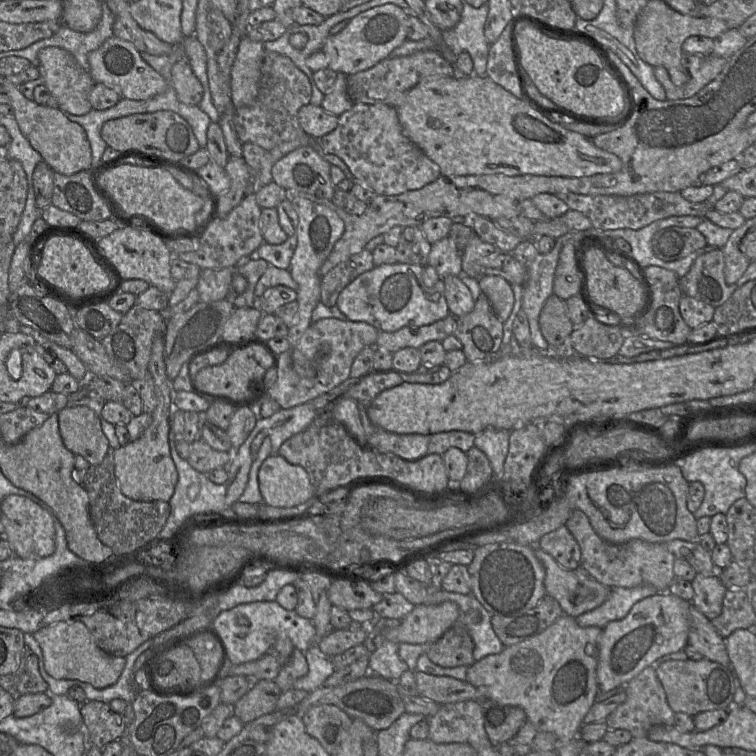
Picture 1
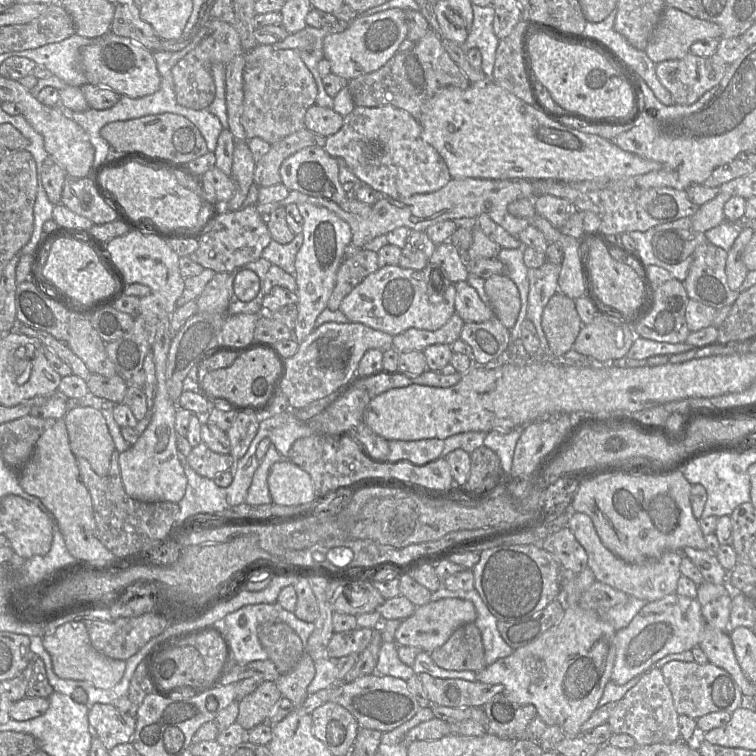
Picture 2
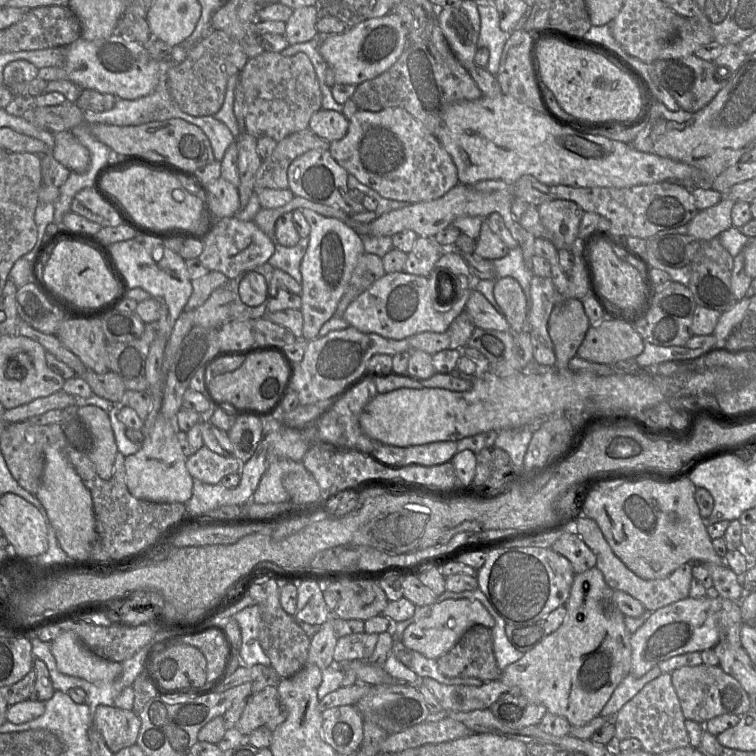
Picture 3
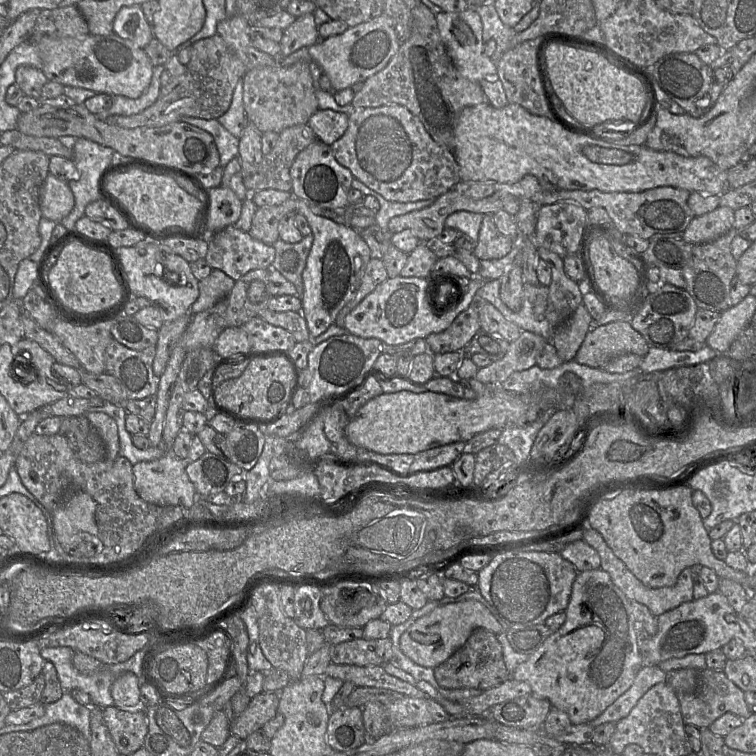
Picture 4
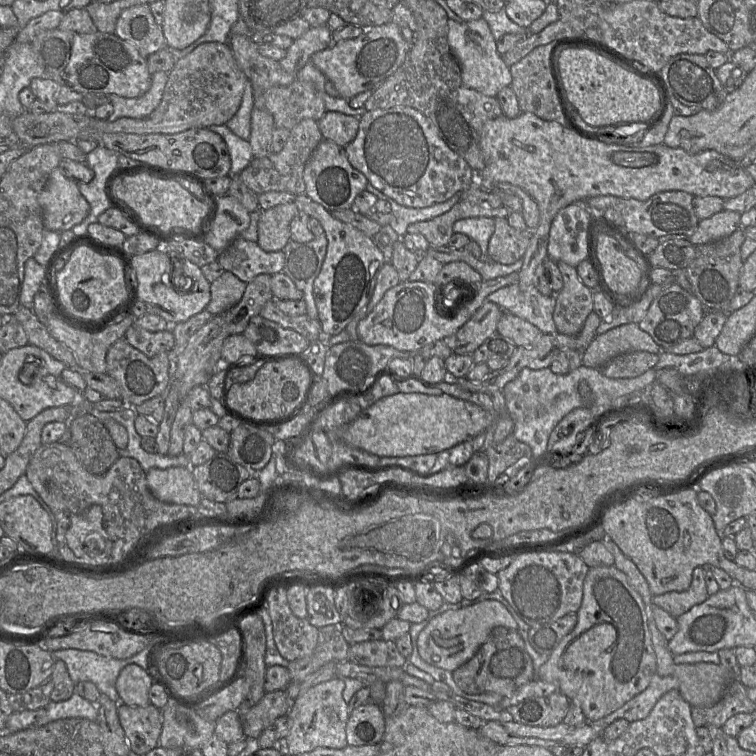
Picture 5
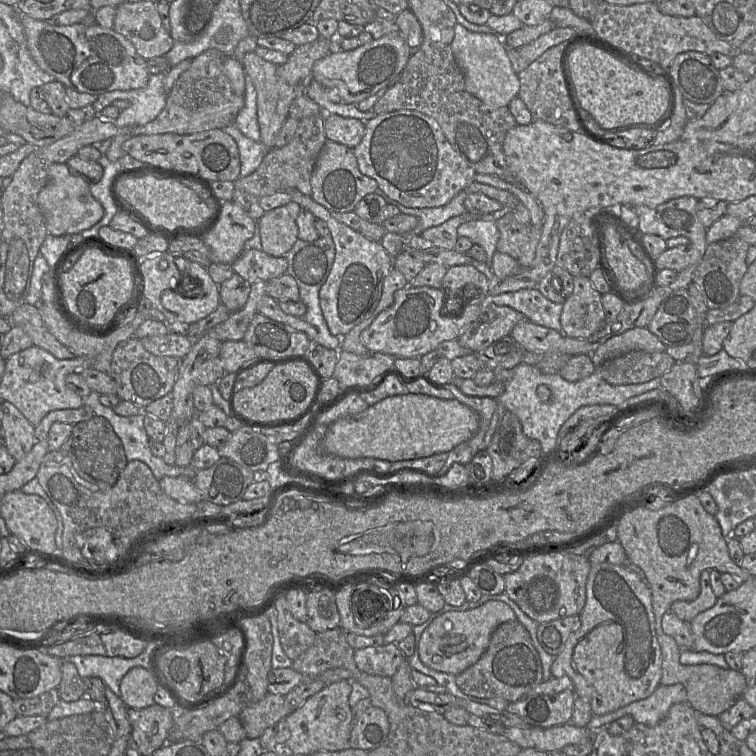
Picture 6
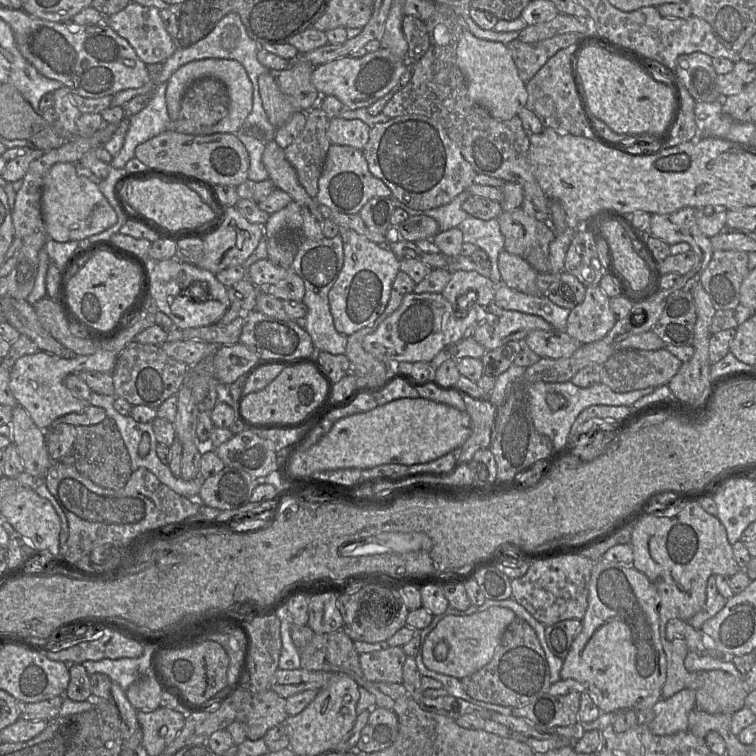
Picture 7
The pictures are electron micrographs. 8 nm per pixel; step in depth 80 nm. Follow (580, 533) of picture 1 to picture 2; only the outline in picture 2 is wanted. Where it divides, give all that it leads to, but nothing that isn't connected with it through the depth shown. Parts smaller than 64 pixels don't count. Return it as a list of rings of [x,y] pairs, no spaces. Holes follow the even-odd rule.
[[[575,512],[569,521],[569,529],[585,549],[588,556],[588,567],[593,571],[597,581],[647,603],[676,593],[677,583],[682,575],[680,572],[682,559],[679,553],[667,551],[657,562],[640,565],[630,564],[618,558],[604,546],[591,518],[587,514]]]

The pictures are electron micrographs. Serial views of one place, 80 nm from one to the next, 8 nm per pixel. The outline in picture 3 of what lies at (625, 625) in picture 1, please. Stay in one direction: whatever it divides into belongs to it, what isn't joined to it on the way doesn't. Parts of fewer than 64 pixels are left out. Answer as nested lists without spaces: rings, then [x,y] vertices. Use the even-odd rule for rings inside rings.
[[[717,593],[703,598],[686,598],[648,612],[644,623],[630,635],[631,669],[630,675],[639,678],[658,663],[671,657],[689,652],[701,652],[719,642],[717,613],[720,610],[720,597]]]

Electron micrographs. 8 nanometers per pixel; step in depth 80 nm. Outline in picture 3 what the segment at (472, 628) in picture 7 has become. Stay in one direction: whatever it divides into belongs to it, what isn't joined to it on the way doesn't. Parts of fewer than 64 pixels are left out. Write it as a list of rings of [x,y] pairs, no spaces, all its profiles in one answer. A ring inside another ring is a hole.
[[[448,599],[433,604],[424,616],[406,627],[401,642],[407,650],[419,652],[429,659],[437,660],[447,653],[474,625],[482,625],[491,629],[495,625],[495,620],[491,613],[477,600]]]

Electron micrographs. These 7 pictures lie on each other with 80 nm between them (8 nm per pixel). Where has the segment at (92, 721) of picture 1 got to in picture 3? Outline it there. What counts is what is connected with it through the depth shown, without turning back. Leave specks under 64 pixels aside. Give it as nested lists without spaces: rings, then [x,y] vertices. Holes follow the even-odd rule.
[[[99,705],[93,713],[93,725],[115,754],[123,748],[136,744],[141,722],[133,710]]]

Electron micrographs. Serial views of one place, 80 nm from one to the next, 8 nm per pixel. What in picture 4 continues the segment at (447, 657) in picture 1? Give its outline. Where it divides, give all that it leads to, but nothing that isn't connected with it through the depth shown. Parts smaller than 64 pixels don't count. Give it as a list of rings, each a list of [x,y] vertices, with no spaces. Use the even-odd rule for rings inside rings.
[[[485,628],[475,629],[462,647],[434,668],[434,673],[438,683],[445,687],[474,688],[481,691],[495,687],[511,678],[497,635]]]

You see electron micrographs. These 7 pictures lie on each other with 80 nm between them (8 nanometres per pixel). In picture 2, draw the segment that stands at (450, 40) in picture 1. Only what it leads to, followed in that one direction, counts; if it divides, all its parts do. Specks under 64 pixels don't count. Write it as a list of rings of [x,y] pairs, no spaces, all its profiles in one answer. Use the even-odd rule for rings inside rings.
[[[473,4],[473,23],[466,41],[461,44],[466,53],[470,49],[477,48],[481,52],[482,63],[480,69],[487,79],[492,80],[496,50],[500,39],[493,30],[495,10],[491,5],[478,6]]]

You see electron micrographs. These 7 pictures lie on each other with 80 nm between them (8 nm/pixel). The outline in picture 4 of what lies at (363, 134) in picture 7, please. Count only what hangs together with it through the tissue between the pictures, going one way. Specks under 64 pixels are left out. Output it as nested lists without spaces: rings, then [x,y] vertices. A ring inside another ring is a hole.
[[[318,109],[309,119],[308,125],[319,141],[327,145],[333,144],[346,132],[349,125],[349,115],[332,109]]]

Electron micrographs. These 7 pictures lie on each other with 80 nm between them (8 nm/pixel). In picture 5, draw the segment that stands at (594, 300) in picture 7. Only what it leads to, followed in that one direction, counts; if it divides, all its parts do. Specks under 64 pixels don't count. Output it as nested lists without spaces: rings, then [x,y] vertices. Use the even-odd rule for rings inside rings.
[[[556,262],[563,287],[556,295],[553,320],[557,332],[565,335],[580,333],[588,315],[593,311],[593,291],[580,280],[576,268]]]

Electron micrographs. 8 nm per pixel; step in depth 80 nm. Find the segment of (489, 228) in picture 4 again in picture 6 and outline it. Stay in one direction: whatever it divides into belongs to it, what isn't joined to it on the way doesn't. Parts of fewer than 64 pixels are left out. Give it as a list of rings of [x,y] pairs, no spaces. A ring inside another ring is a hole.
[[[507,212],[496,222],[499,230],[497,251],[510,255],[521,267],[531,268],[541,237],[541,227],[519,223],[513,212]]]

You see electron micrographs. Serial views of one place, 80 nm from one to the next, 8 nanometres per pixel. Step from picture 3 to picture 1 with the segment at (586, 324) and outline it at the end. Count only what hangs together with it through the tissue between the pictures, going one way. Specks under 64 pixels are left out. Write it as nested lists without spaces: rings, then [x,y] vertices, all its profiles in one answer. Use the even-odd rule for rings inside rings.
[[[552,294],[541,310],[539,326],[550,349],[568,343],[574,325],[568,316],[565,300]]]

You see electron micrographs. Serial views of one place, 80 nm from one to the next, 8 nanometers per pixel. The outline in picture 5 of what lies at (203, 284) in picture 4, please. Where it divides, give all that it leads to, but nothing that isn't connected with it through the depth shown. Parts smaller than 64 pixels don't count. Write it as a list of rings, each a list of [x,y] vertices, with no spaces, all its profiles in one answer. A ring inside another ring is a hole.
[[[229,271],[224,273],[210,284],[210,301],[205,308],[212,315],[225,314],[243,297],[247,283],[240,280]]]

